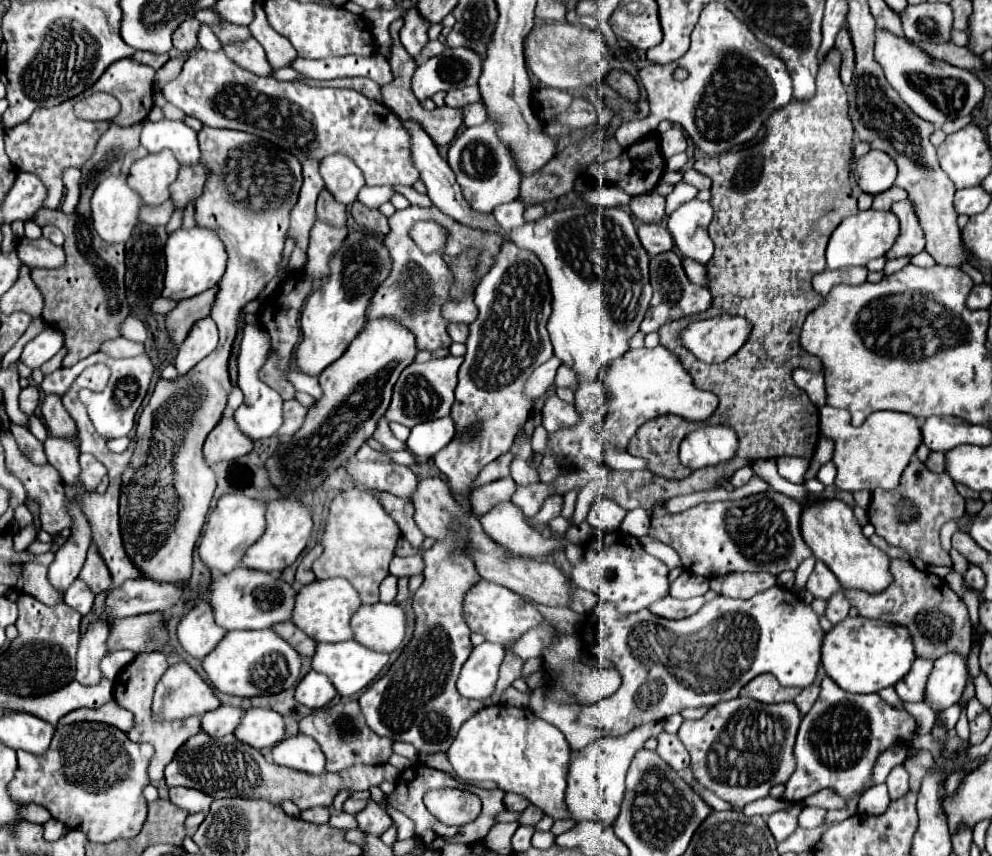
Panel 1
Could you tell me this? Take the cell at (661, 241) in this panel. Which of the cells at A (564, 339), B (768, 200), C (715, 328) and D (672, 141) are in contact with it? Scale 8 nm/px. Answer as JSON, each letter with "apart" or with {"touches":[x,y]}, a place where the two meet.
{"A":{"touches":[642,244]},"B":"apart","C":"apart","D":"apart"}

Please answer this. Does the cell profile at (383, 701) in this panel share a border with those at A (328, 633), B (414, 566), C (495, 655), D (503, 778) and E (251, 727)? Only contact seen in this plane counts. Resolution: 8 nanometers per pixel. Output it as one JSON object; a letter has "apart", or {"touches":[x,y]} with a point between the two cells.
{"A":"apart","B":{"touches":[423,562]},"C":{"touches":[457,679]},"D":{"touches":[461,727]},"E":"apart"}

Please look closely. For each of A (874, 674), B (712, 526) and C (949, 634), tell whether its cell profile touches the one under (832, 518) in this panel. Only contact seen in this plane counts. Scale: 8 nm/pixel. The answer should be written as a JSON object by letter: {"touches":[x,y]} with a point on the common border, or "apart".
{"A":"apart","B":{"touches":[802,534]},"C":{"touches":[876,592]}}

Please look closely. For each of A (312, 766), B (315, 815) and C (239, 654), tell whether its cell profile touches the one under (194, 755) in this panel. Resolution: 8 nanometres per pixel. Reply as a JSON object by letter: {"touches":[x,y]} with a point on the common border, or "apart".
{"A":{"touches":[295,768]},"B":{"touches":[317,806]},"C":"apart"}

